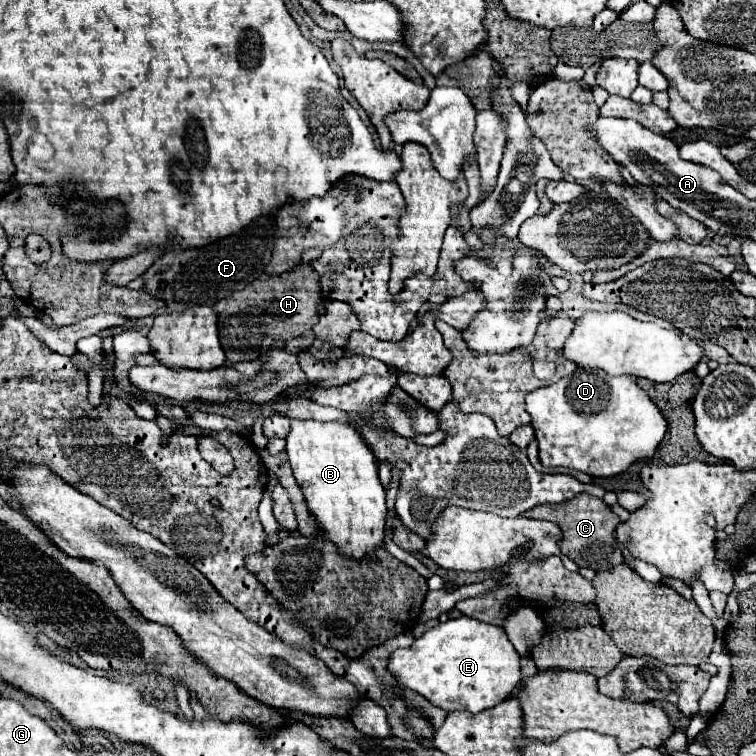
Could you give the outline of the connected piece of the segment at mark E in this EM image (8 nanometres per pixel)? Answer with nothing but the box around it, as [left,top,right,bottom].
[388,615,522,713]

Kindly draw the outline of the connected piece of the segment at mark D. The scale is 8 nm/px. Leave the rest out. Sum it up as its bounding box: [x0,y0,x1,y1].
[526,367,666,477]

